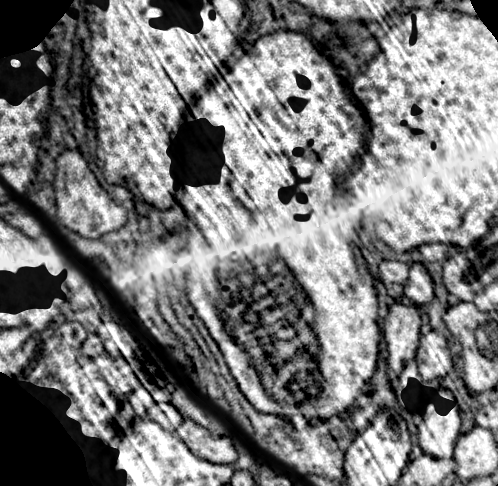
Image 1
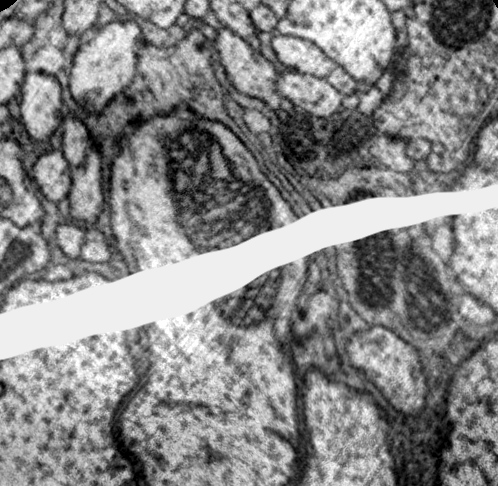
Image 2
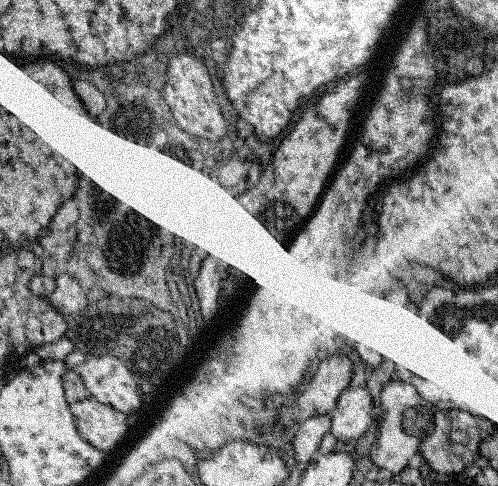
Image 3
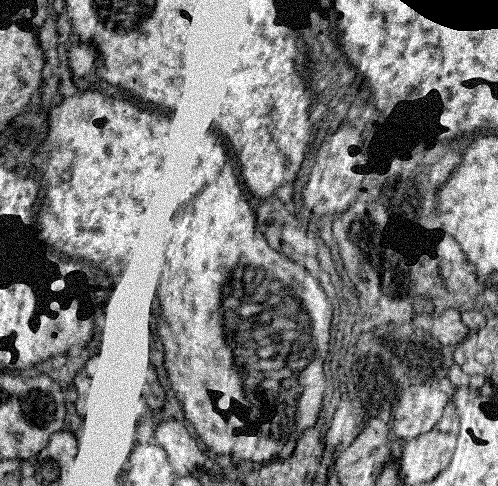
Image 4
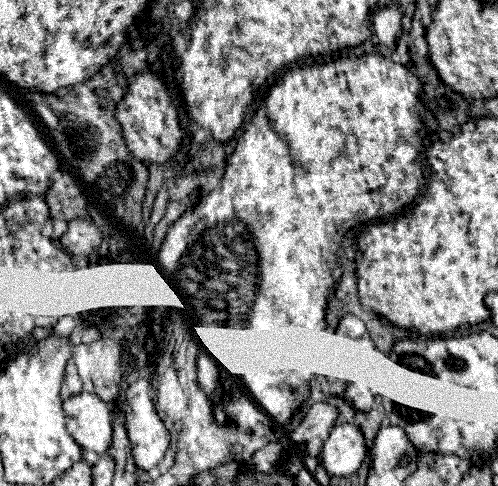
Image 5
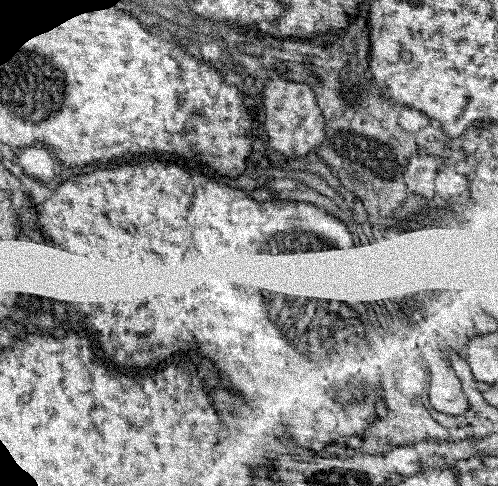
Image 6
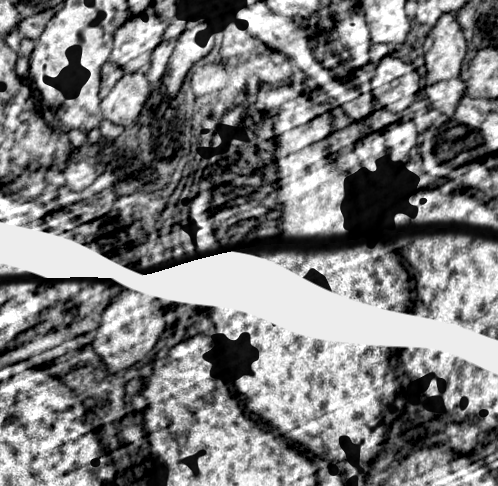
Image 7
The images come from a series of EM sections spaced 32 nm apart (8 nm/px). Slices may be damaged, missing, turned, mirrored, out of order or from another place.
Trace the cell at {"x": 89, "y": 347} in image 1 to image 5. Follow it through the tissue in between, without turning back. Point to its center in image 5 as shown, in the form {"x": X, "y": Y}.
{"x": 54, "y": 230}

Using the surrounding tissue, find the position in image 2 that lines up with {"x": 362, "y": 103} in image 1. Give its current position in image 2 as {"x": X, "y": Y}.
{"x": 123, "y": 454}

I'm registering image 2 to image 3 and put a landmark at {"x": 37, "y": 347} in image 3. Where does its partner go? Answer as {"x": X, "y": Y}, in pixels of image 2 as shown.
{"x": 386, "y": 97}

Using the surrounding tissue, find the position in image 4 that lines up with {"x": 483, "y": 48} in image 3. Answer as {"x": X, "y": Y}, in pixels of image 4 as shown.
{"x": 1, "y": 143}

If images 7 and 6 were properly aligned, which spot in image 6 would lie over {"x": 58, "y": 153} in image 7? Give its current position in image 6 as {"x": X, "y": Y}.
{"x": 482, "y": 187}

